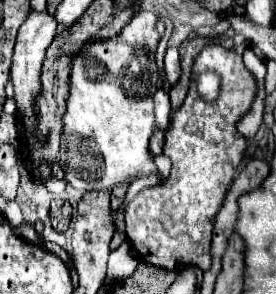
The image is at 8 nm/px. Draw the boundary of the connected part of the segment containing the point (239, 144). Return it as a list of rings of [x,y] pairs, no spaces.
[[[207,44],[199,52],[199,56],[193,64],[193,70],[195,72],[217,70],[221,74],[221,80],[223,80],[221,96],[215,100],[215,104],[207,104],[197,96],[195,82],[191,82],[189,94],[183,102],[183,106],[177,112],[173,112],[171,128],[165,136],[165,154],[173,162],[173,168],[171,168],[167,182],[161,186],[153,186],[153,188],[139,192],[133,198],[133,202],[127,206],[127,212],[125,212],[127,238],[129,238],[131,246],[139,252],[143,262],[165,268],[165,270],[179,270],[181,266],[187,266],[187,264],[199,264],[199,268],[203,268],[203,270],[211,268],[213,222],[215,222],[219,208],[223,206],[229,184],[233,182],[237,168],[239,168],[241,160],[245,158],[245,150],[247,150],[247,138],[237,132],[235,124],[251,110],[251,104],[257,96],[257,80],[245,68],[243,58],[237,52],[227,50],[219,44]]]

